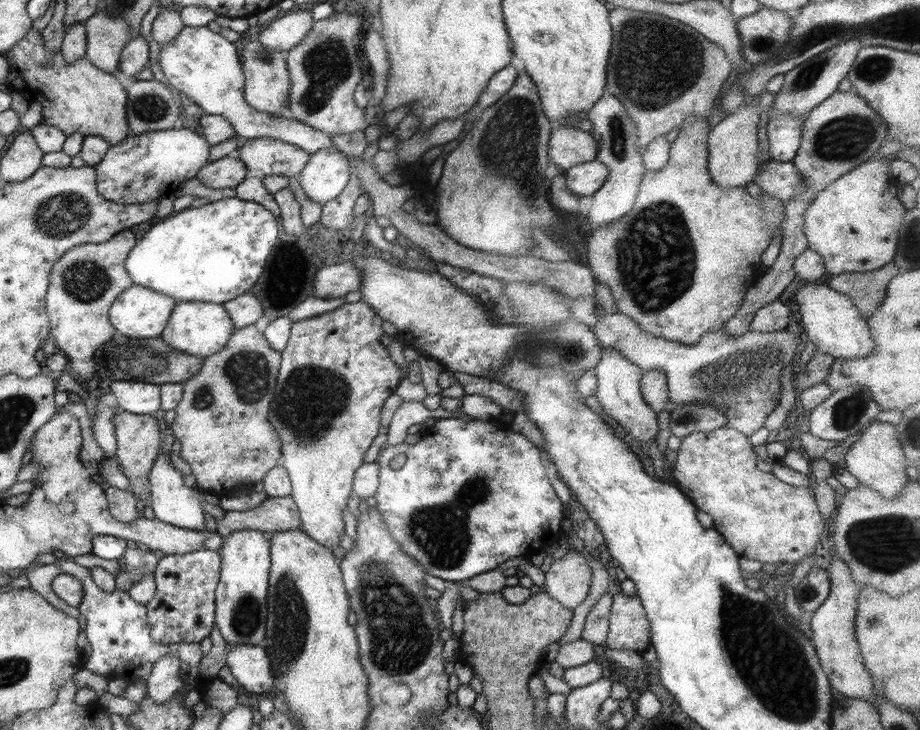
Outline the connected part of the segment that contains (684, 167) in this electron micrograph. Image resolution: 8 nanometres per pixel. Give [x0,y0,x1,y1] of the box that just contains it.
[587,116,773,345]

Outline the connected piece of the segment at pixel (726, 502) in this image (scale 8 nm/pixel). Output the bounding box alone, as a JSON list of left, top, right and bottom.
[671,426,825,564]

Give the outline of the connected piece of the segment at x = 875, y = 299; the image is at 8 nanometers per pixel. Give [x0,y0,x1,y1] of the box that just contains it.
[829,262,898,318]

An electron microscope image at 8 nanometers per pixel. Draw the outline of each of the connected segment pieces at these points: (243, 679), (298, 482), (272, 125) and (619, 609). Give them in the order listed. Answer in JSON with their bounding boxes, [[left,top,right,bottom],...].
[[226,645,277,695],[268,300,403,550],[159,26,336,155],[605,595,650,654]]

